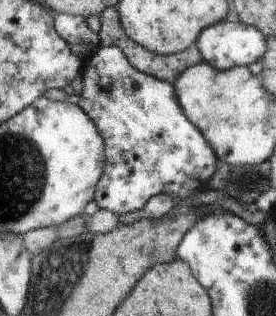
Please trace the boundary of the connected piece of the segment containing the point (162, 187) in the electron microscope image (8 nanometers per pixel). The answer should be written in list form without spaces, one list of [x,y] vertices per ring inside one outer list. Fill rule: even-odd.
[[[101,46],[98,48],[98,52],[91,58],[88,66],[84,68],[84,74],[81,76],[84,88],[81,94],[82,101],[79,106],[84,111],[84,114],[87,114],[88,118],[91,118],[92,122],[95,122],[96,128],[98,132],[100,132],[102,140],[104,140],[104,169],[102,177],[98,182],[98,186],[96,186],[95,197],[96,204],[100,209],[108,210],[108,212],[114,212],[116,215],[128,214],[128,212],[143,209],[143,207],[147,205],[153,197],[160,194],[168,194],[168,196],[178,204],[196,192],[207,189],[209,181],[215,174],[218,156],[215,154],[215,151],[212,150],[211,144],[204,139],[199,128],[187,118],[186,112],[184,112],[183,108],[179,106],[178,92],[176,92],[171,83],[160,81],[159,79],[153,78],[151,75],[146,75],[142,71],[135,70],[123,52],[116,46]]]

